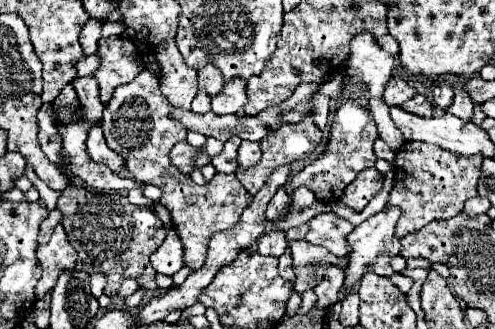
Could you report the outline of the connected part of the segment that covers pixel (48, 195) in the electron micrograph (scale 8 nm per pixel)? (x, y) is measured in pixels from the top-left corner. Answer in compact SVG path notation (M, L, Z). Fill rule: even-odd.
M26 167L24 175L32 181L32 185L38 190L40 194L40 203L46 204L44 206L49 211L54 210L60 197L60 192L54 191L44 181L42 181L42 179L32 171L32 167Z

